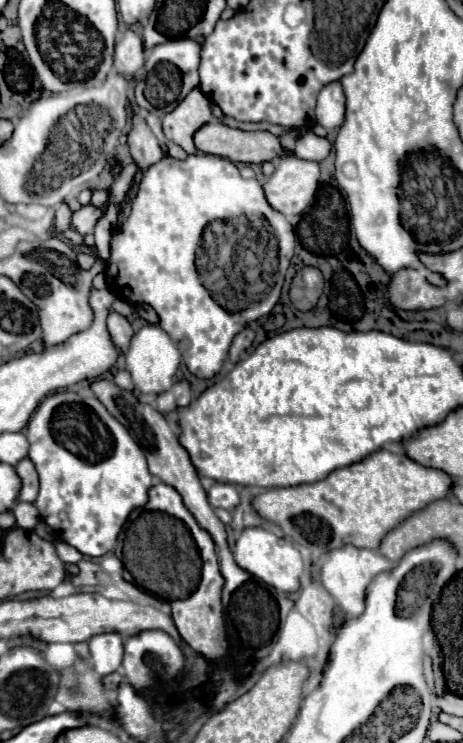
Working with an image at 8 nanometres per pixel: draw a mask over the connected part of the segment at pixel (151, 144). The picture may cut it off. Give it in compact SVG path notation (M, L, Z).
M132 114L132 132L128 134L128 146L132 160L140 172L146 172L152 164L164 158L156 136L148 130L146 122L138 114Z

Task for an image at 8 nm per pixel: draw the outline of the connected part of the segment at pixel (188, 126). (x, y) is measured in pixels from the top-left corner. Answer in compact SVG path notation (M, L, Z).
M194 88L166 118L164 118L164 134L174 144L182 146L188 154L194 154L194 132L212 122L212 102L198 88Z

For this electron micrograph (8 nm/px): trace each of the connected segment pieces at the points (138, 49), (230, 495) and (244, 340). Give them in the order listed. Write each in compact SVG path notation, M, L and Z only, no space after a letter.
M132 30L120 34L116 42L116 52L114 52L114 68L120 76L124 76L128 82L136 78L138 70L144 64L144 44L138 34Z
M218 482L208 490L208 500L210 500L210 504L214 508L224 508L224 510L232 512L238 506L240 496L238 496L238 492L236 492L236 488L232 484Z
M244 328L244 330L234 338L234 342L232 342L232 348L230 348L232 360L238 360L240 354L242 354L248 346L252 346L252 340L254 340L254 330L252 330L252 328Z

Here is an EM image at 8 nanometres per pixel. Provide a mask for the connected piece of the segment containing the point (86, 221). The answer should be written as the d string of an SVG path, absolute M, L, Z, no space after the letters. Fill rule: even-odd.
M94 204L82 206L76 214L72 214L72 228L76 228L80 234L94 232L96 222L106 214L106 208L108 208L108 204L104 204L104 206L94 206Z

